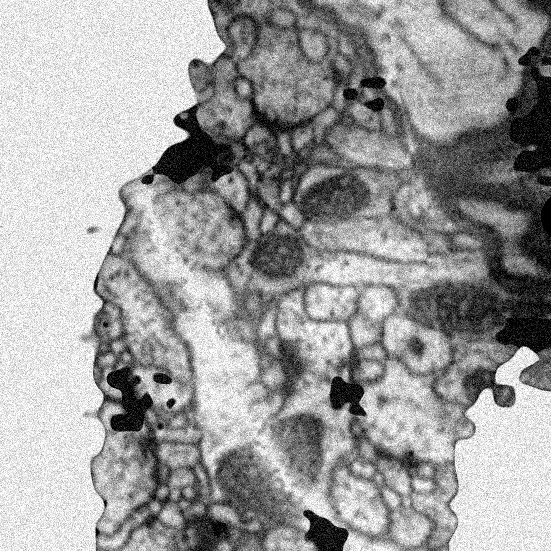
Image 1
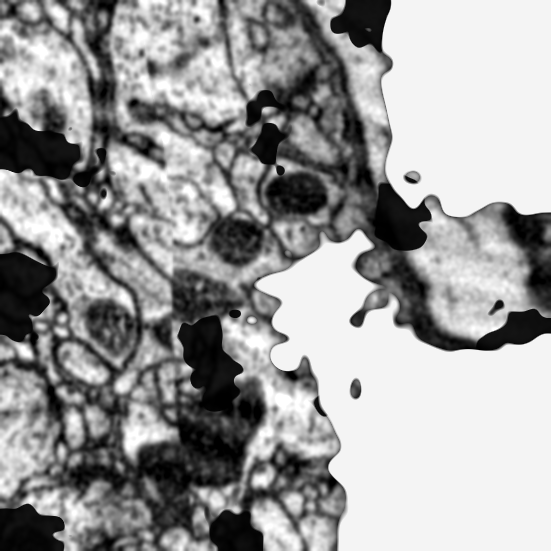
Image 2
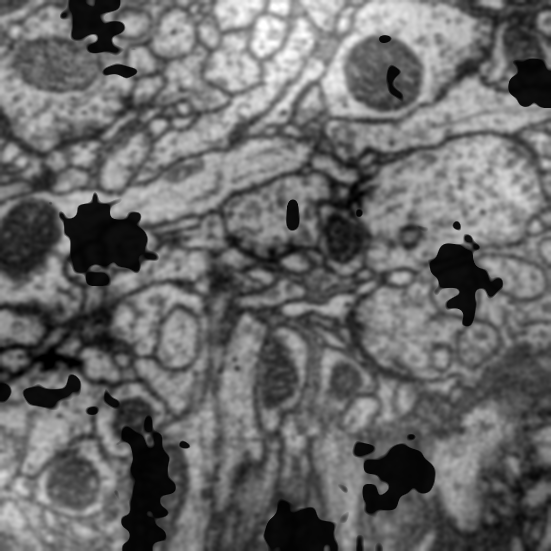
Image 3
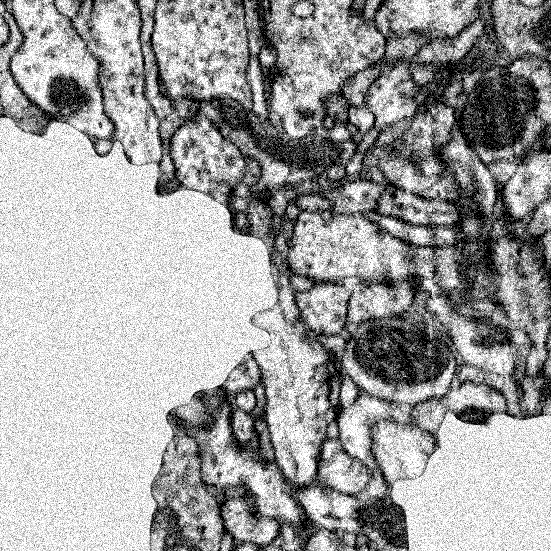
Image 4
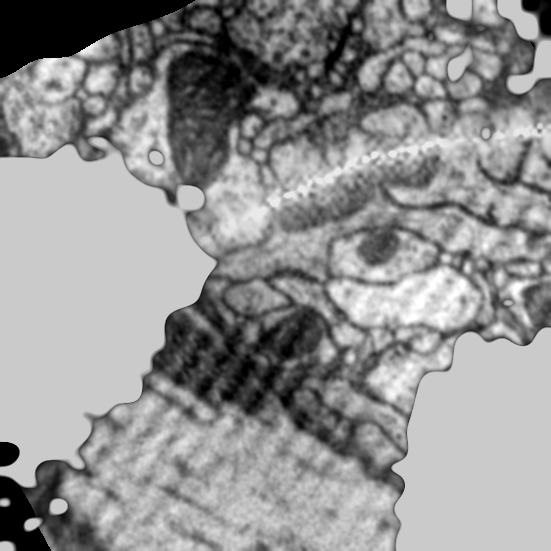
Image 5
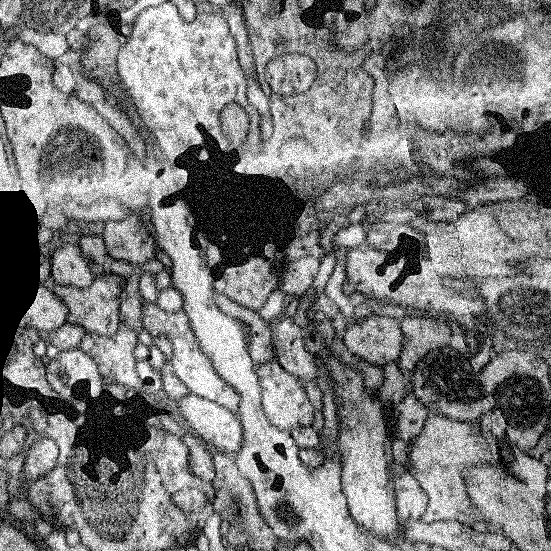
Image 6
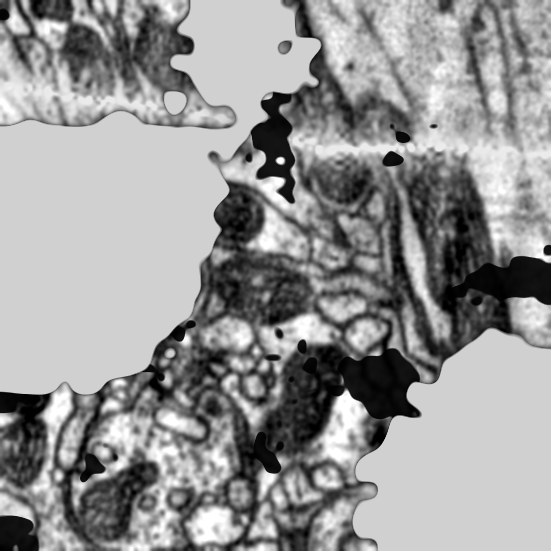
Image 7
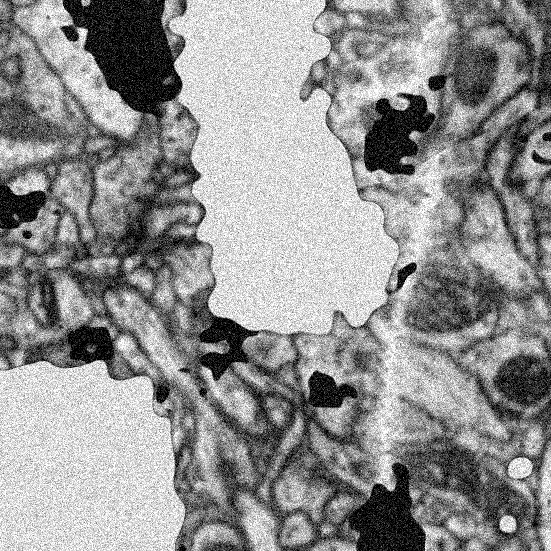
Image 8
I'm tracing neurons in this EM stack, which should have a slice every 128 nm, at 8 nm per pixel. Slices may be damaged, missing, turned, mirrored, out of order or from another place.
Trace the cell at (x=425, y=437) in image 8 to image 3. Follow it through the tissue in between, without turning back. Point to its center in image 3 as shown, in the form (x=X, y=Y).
(x=15, y=361)

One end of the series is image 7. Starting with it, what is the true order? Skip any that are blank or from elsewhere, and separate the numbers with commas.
7, 5, 2, 1, 3, 6, 4, 8

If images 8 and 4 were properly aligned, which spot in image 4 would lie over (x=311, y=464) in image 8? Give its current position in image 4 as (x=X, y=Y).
(x=267, y=489)

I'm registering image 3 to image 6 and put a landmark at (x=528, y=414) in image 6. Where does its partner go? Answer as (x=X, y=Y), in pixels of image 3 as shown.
(x=59, y=494)

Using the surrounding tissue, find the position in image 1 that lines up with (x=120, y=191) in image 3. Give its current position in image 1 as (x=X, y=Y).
(x=203, y=393)

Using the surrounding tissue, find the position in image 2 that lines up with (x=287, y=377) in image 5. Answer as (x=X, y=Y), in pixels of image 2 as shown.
(x=318, y=161)

